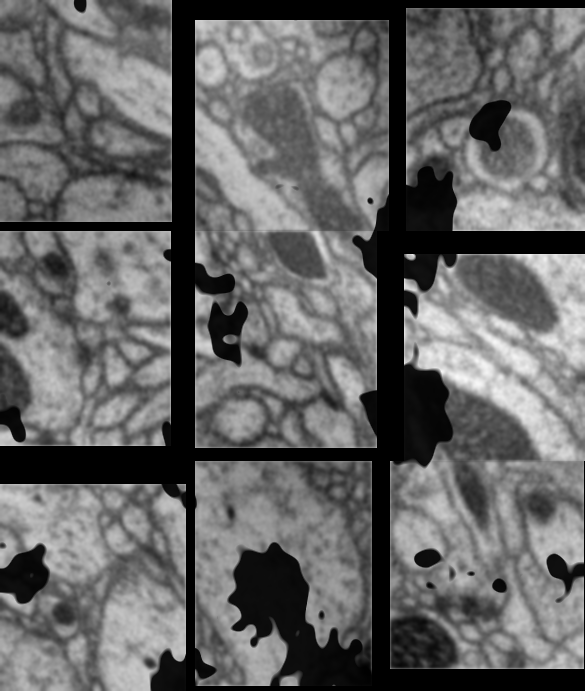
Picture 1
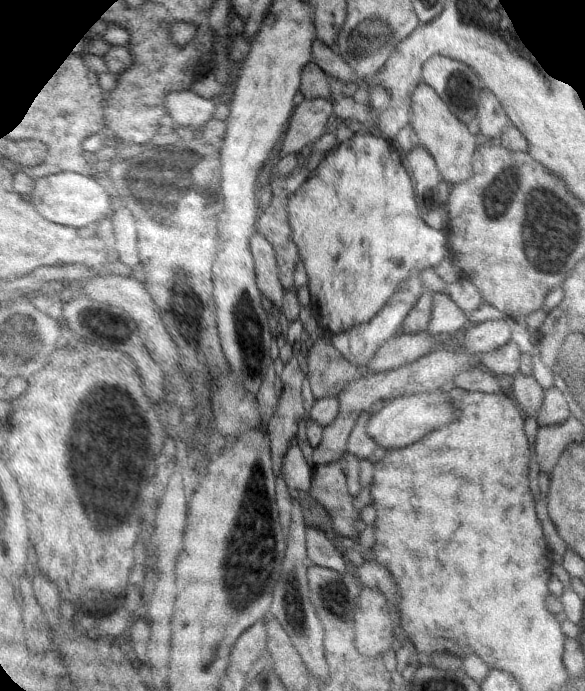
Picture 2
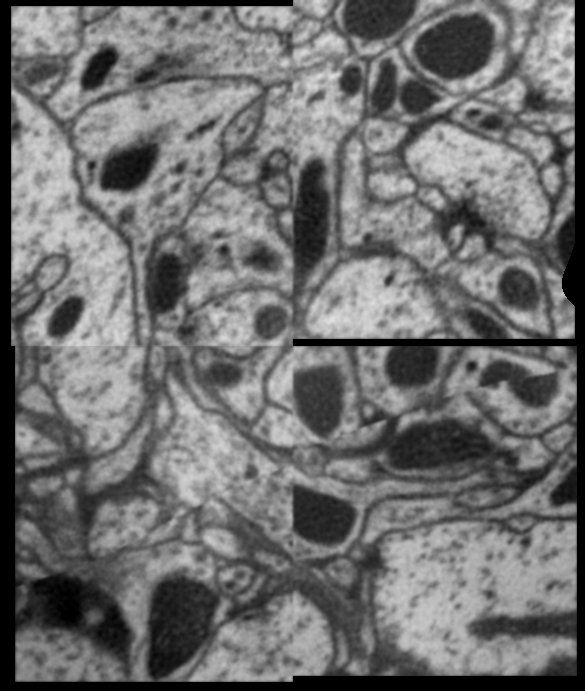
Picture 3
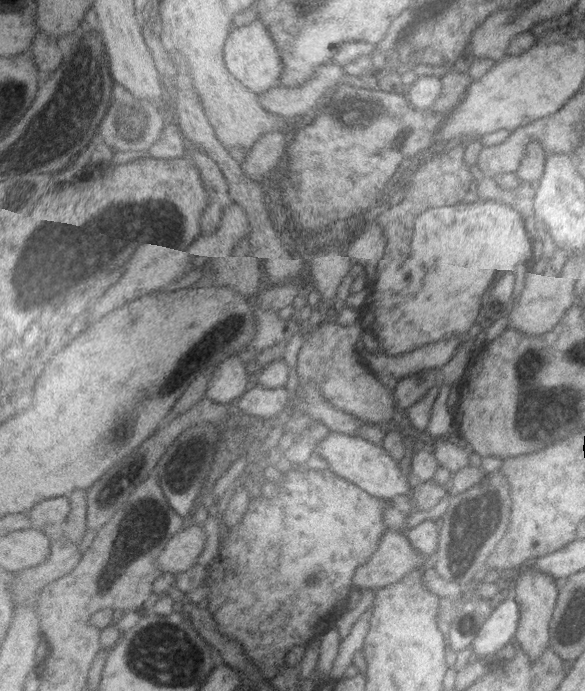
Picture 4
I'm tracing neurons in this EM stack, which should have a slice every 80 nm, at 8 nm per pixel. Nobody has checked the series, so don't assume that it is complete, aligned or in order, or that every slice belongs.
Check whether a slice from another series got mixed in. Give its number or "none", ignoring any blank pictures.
3

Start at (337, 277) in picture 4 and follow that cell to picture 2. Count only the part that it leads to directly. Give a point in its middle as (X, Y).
(270, 287)

